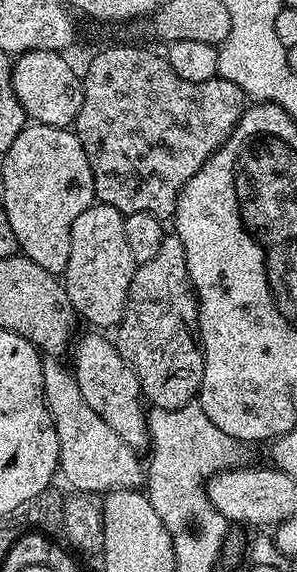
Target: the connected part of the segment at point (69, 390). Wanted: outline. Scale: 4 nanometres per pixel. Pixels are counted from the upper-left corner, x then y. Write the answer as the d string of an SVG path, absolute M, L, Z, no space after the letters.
M42 357L43 392L55 432L59 436L59 470L77 492L104 496L111 490L141 490L147 470L138 455L83 400L72 369L61 358Z

